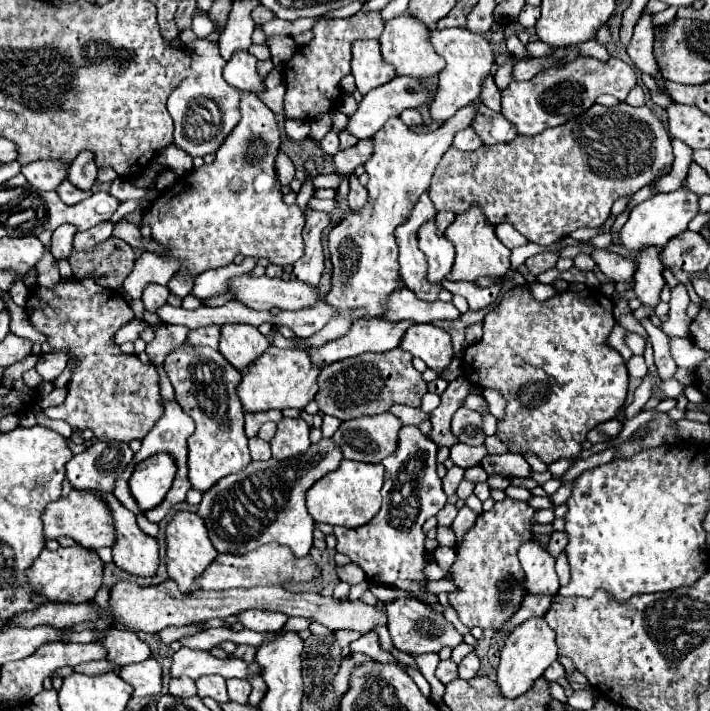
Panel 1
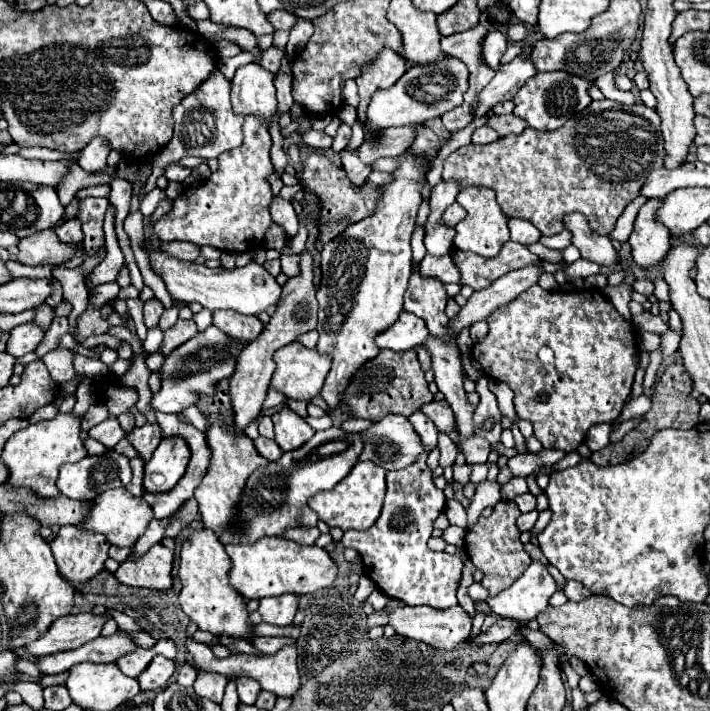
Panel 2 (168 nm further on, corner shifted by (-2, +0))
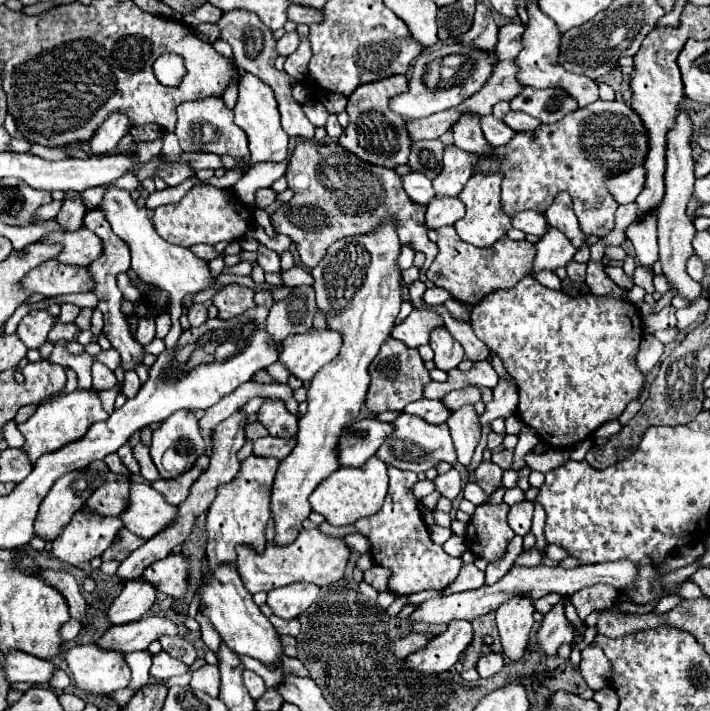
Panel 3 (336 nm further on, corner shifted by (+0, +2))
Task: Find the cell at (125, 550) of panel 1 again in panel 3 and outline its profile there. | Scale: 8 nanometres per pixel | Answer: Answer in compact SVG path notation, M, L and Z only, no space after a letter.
M171 553L165 559L149 565L139 581L147 581L157 591L179 599L185 595L187 587L187 563L181 553Z

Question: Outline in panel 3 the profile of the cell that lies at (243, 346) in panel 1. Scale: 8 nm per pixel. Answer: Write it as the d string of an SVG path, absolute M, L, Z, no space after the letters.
M225 285L225 289L221 289L217 297L213 297L213 305L219 309L219 319L233 319L245 313L249 307L255 307L253 295L255 293L249 287Z

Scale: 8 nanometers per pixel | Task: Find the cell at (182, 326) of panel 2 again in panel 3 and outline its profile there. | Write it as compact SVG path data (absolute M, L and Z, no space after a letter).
M191 305L189 313L187 313L187 319L191 323L191 327L199 327L205 319L207 319L207 307L205 305Z

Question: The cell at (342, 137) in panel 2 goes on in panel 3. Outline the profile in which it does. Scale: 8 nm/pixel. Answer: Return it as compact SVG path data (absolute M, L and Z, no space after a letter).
M329 115L325 129L327 129L327 135L329 135L329 139L331 139L333 143L335 143L335 141L339 139L339 135L343 133L343 127L339 125L339 121L337 121L337 115Z

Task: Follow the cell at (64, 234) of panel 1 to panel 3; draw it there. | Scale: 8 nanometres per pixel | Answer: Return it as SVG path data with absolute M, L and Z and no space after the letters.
M67 191L67 197L63 199L63 207L61 207L59 215L55 217L55 221L61 225L63 231L77 231L83 227L85 213L87 213L87 209L81 201L81 195Z

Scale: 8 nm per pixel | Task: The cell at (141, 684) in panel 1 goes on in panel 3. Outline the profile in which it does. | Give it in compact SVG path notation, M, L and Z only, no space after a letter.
M161 651L157 655L153 655L153 665L151 665L151 677L157 679L167 679L173 675L183 675L187 671L187 665L173 659L169 653Z

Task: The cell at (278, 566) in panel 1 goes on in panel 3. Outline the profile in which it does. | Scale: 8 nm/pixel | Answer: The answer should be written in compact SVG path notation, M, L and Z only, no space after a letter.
M303 529L299 537L291 545L273 545L265 547L265 553L253 553L253 549L245 549L245 545L237 545L237 571L241 581L249 593L271 591L275 587L283 587L289 583L313 583L317 587L337 583L345 575L345 565L349 561L349 547L343 539L333 539L323 535L319 529L307 531Z

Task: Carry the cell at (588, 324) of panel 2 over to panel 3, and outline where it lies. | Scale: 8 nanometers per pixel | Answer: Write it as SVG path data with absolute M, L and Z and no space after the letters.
M523 277L513 289L501 289L501 291L493 291L489 293L483 301L479 301L473 311L471 311L471 327L475 331L475 335L489 347L491 353L495 353L501 361L503 361L503 367L509 371L509 375L517 381L517 387L519 387L519 405L517 405L517 413L519 413L519 419L533 427L539 435L539 439L551 447L551 449L565 449L565 447L571 447L575 443L581 443L583 439L587 439L599 425L607 423L607 421L613 421L617 419L627 403L631 399L635 399L641 389L643 389L643 373L637 369L635 365L635 355L639 351L639 343L643 339L643 321L639 317L639 311L637 307L631 303L631 301L621 301L621 299L613 299L613 297L597 297L593 293L587 293L587 295L577 295L577 297L571 297L563 291L553 291L553 289L547 289L543 287L537 279L533 277Z

